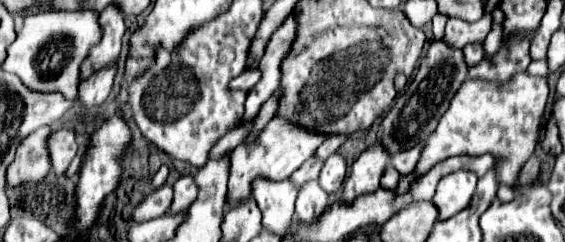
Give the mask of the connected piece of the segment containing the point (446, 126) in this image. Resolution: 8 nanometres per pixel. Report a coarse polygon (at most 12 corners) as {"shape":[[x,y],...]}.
{"shape":[[545,77],[467,79],[397,195],[453,155],[513,185],[539,141]]}

